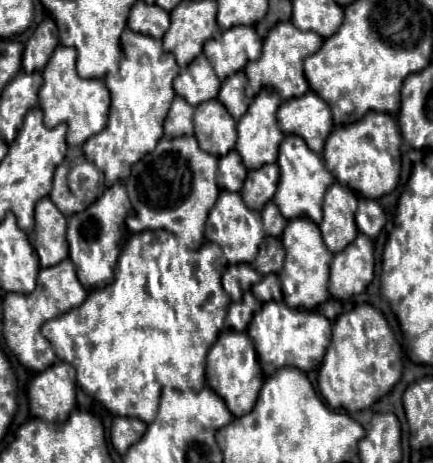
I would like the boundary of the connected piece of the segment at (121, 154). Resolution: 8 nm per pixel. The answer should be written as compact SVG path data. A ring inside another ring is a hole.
M126 28L120 42L124 52L120 70L118 74L108 74L104 78L112 98L106 128L82 144L84 156L104 172L106 186L126 180L132 164L136 164L146 152L152 152L154 144L162 138L162 122L176 96L172 80L178 76L174 54L166 52L160 40Z

